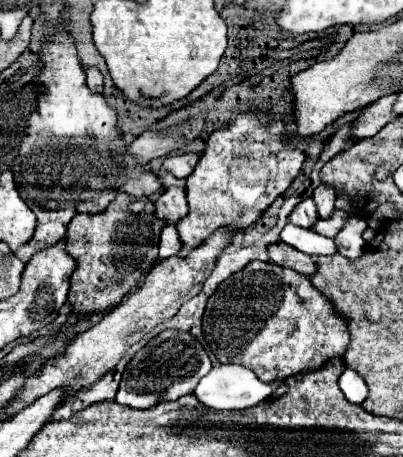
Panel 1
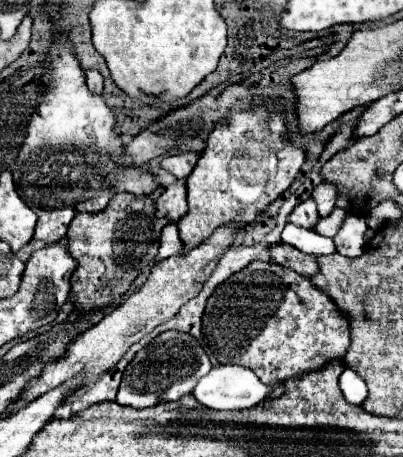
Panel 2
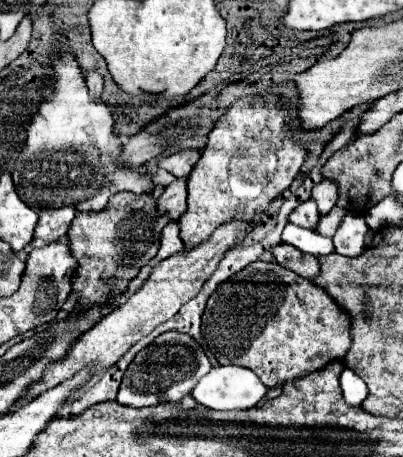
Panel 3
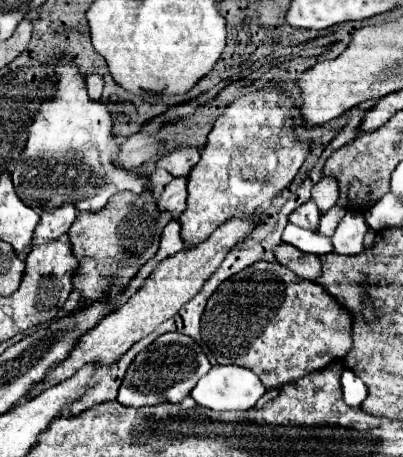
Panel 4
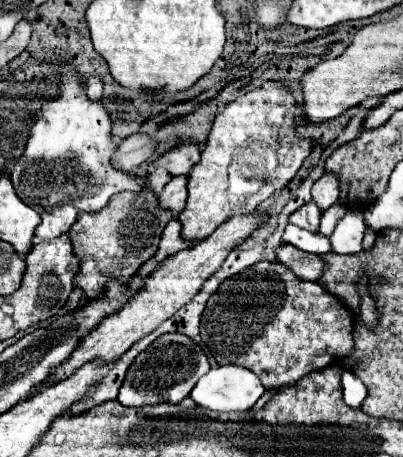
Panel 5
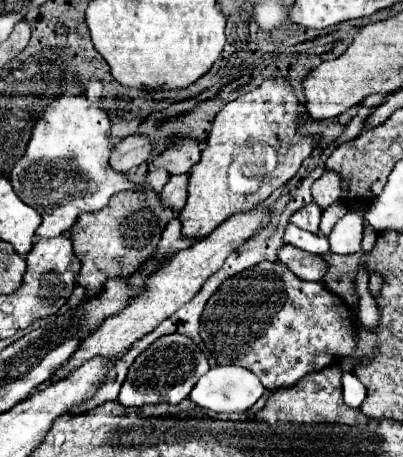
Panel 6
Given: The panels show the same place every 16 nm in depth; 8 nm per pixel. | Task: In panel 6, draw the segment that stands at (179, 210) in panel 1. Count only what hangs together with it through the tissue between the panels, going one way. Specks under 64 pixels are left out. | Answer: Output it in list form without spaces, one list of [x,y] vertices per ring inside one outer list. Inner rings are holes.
[[[172,176],[160,194],[162,204],[166,204],[174,212],[174,216],[178,216],[186,204],[186,186],[188,176]]]

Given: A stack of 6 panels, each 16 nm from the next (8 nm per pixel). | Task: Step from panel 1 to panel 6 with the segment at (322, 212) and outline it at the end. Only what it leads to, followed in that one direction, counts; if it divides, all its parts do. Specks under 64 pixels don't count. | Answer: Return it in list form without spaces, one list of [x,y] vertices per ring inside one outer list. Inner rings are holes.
[[[324,172],[312,186],[312,198],[322,210],[326,210],[340,198],[340,178],[334,172]]]

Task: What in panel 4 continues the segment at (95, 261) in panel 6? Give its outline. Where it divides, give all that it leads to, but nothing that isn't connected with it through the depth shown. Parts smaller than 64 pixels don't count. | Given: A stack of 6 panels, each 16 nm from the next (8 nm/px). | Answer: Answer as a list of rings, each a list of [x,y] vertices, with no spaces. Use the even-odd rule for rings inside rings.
[[[150,190],[142,194],[120,192],[112,196],[104,210],[90,214],[80,212],[68,230],[68,238],[72,254],[80,264],[76,276],[72,278],[72,286],[82,294],[82,306],[102,302],[108,296],[112,284],[118,288],[128,288],[138,270],[156,256],[162,228],[170,220],[170,214],[158,210],[156,198]]]

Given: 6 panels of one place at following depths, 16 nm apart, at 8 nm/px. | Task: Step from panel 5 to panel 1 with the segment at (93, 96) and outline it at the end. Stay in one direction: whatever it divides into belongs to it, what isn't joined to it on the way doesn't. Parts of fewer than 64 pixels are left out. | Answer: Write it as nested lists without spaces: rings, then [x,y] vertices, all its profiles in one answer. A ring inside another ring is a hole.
[[[90,66],[90,68],[84,68],[86,70],[86,78],[88,78],[88,88],[92,92],[102,92],[102,80],[103,76],[100,74],[100,70],[96,66]]]

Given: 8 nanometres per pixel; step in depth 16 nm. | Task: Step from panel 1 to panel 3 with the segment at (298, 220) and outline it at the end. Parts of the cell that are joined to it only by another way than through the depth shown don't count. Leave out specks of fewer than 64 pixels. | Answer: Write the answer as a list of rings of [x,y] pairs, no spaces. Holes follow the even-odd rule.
[[[310,198],[306,202],[302,202],[292,214],[290,214],[290,222],[300,226],[300,228],[308,228],[308,230],[314,230],[316,224],[320,220],[320,214],[318,214],[318,208],[316,208],[316,202]]]

